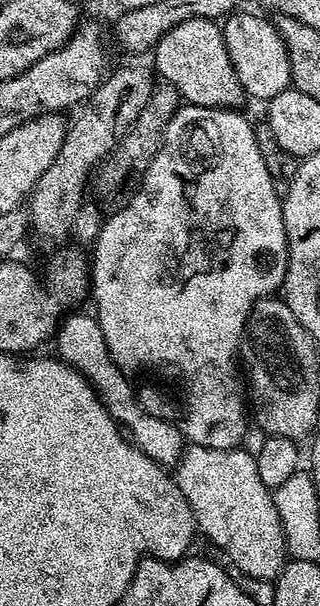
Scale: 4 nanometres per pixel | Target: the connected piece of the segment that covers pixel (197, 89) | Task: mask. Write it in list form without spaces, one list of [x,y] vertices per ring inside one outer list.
[[[191,19],[171,28],[152,52],[156,74],[178,90],[180,98],[194,107],[240,108],[246,92],[233,68],[222,28],[211,19]]]

